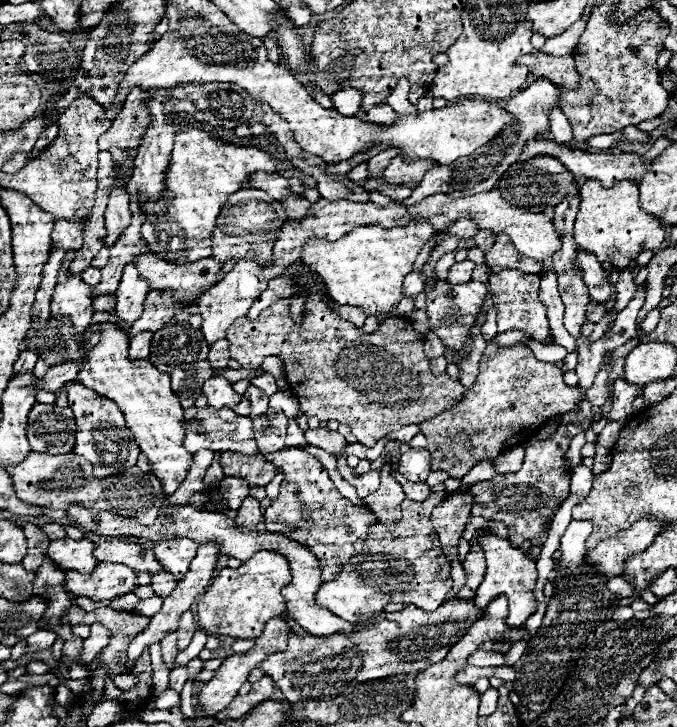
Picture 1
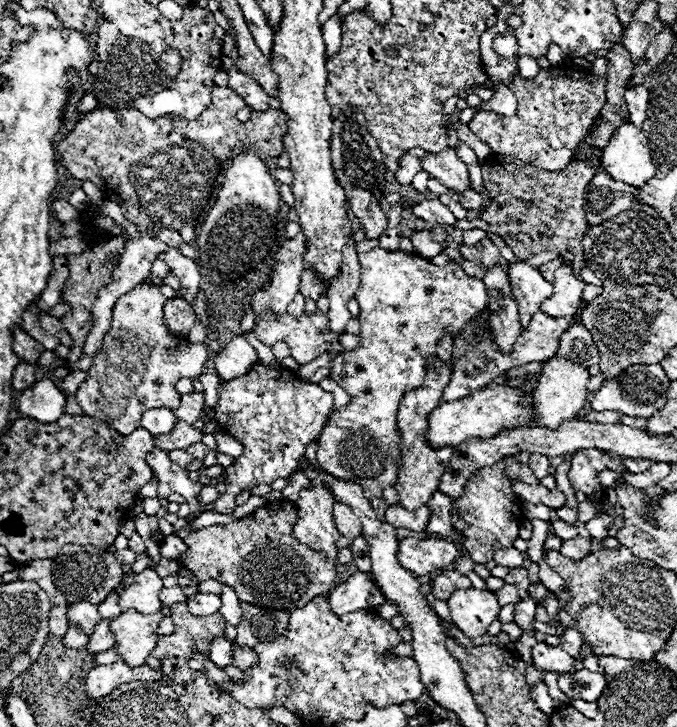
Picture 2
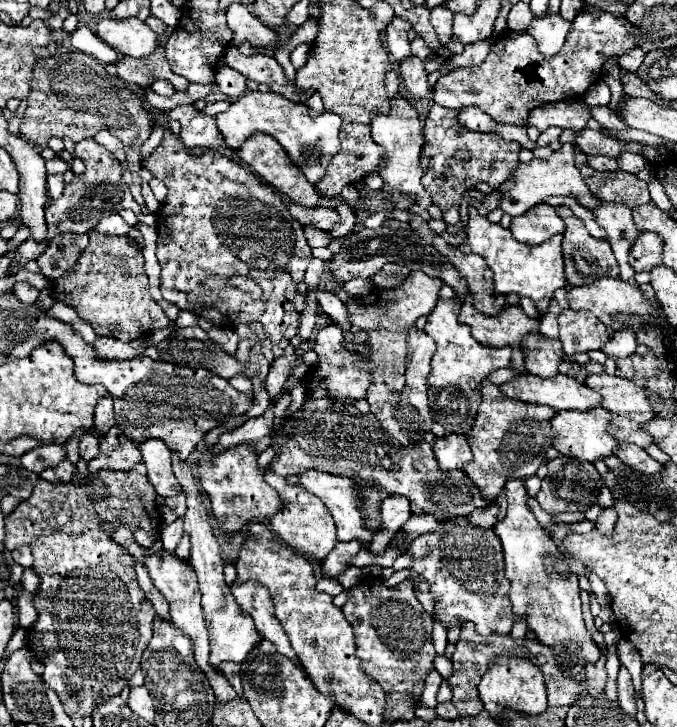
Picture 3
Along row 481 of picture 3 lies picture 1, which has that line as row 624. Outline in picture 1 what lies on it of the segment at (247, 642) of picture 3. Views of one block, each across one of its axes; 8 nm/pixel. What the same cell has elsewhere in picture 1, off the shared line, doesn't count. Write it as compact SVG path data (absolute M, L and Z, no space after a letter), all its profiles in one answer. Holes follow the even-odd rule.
M188 610L188 612L184 612L182 614L182 618L180 618L180 622L178 622L178 630L176 630L176 634L178 634L178 640L176 640L176 648L178 650L184 650L188 644L190 644L190 640L192 640L192 634L196 632L196 620L194 620L194 614Z

